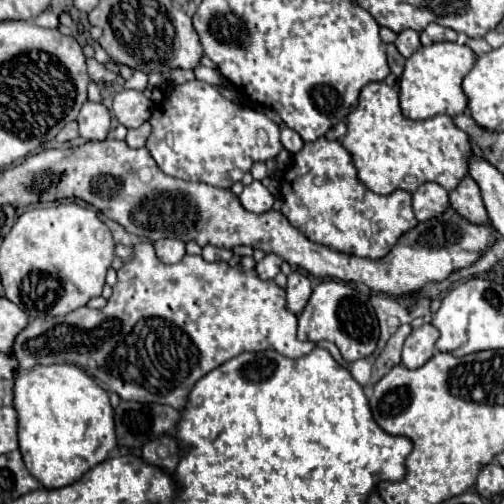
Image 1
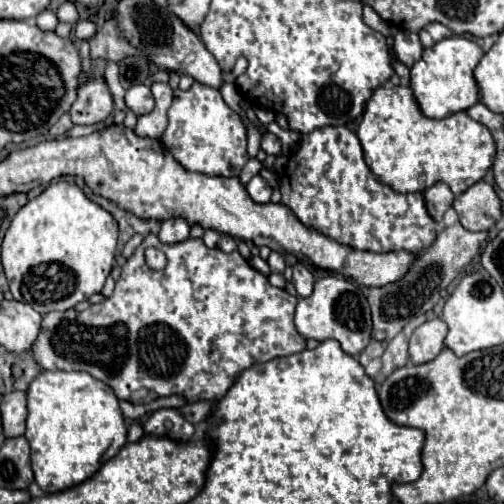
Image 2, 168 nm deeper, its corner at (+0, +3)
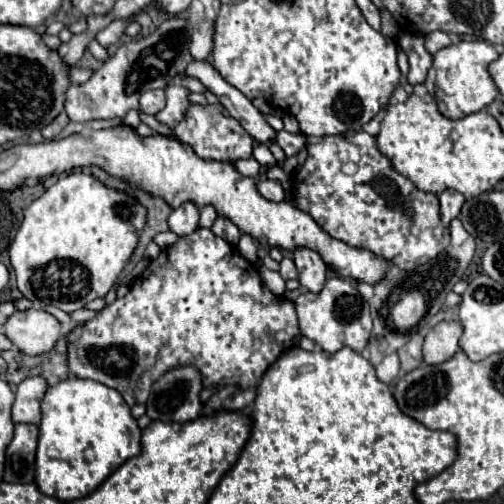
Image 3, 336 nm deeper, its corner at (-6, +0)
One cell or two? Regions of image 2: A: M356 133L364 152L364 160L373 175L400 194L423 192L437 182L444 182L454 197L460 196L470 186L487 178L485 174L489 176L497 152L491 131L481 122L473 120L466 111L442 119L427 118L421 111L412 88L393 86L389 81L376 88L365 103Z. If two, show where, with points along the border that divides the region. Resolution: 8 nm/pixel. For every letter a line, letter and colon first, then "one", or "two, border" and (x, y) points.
A: one

